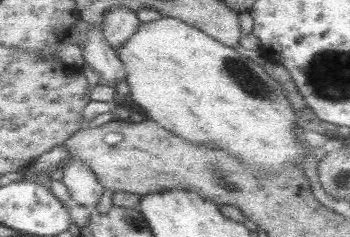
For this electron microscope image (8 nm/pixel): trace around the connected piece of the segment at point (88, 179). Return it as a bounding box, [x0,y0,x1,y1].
[61,160,103,211]

